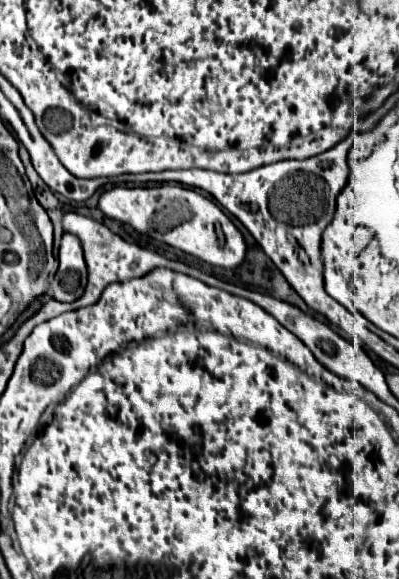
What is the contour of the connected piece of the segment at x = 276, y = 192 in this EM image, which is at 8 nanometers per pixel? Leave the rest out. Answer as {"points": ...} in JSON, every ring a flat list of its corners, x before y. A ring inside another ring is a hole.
{"points":[[323,154,307,160,283,160,271,166,261,166,245,174,221,174,213,170,165,170,147,174,117,176,129,182,177,182,193,188,207,190,223,208,241,220,241,224,261,244,265,254,283,272,295,292,311,306,311,310,323,314,331,322,333,300,323,288,321,276,321,232,327,228,335,214,335,198,345,188,347,180,323,180],[287,236,293,236,297,244,307,252,309,264,305,264,297,248]]}

